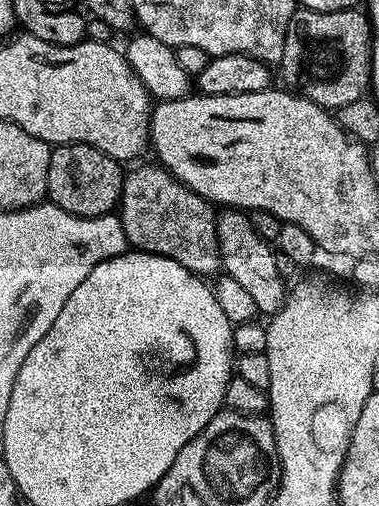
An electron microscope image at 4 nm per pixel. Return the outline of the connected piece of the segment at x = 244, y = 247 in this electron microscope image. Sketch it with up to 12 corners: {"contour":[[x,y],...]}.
{"contour":[[241,210],[218,215],[224,275],[258,313],[278,312],[287,284],[274,245]]}

